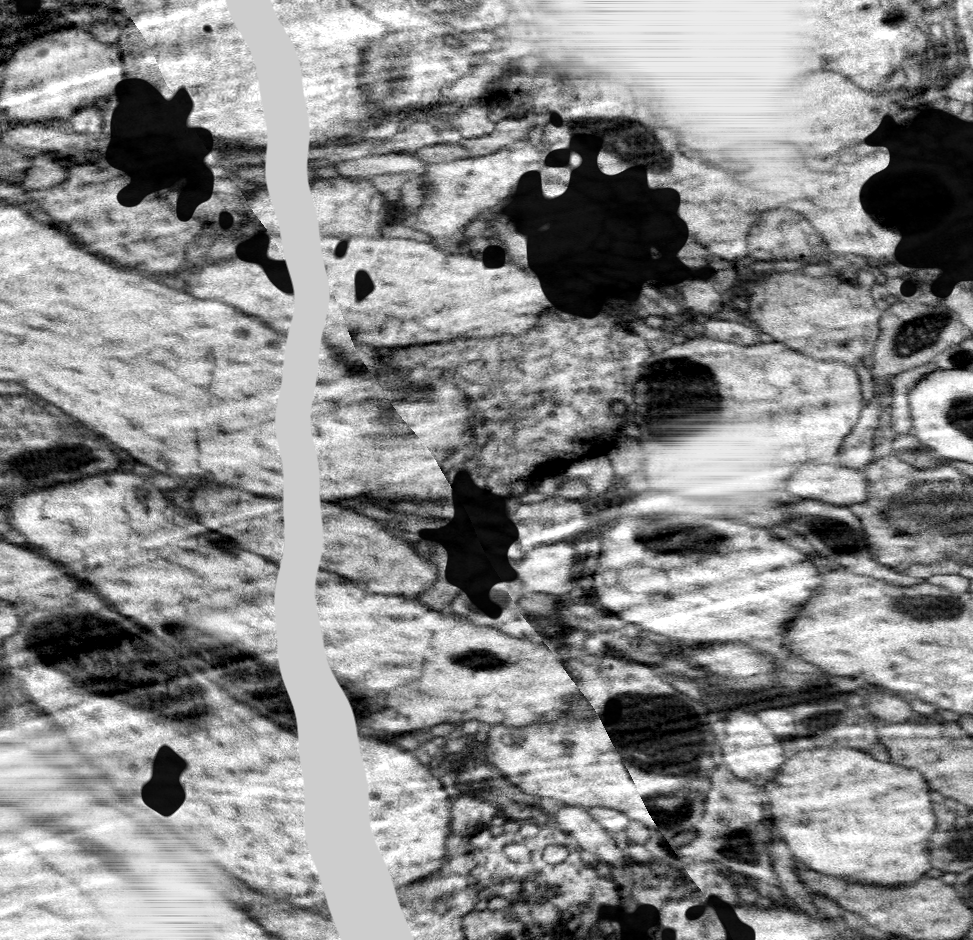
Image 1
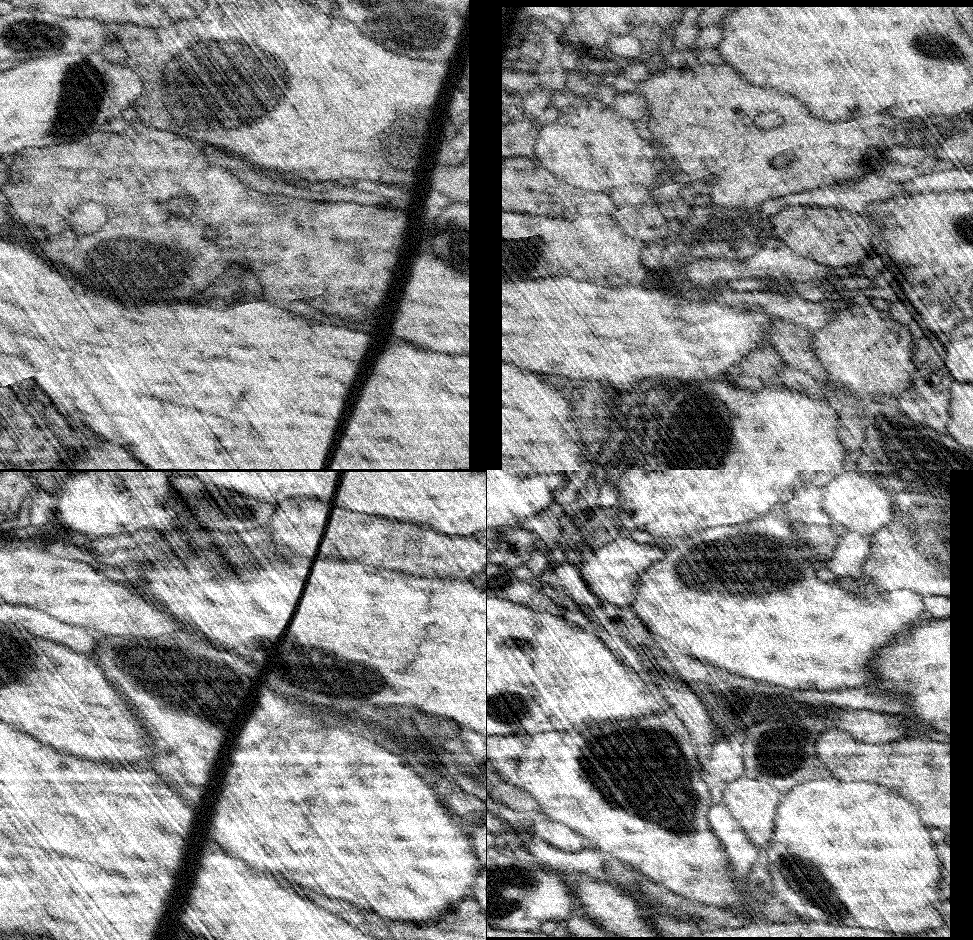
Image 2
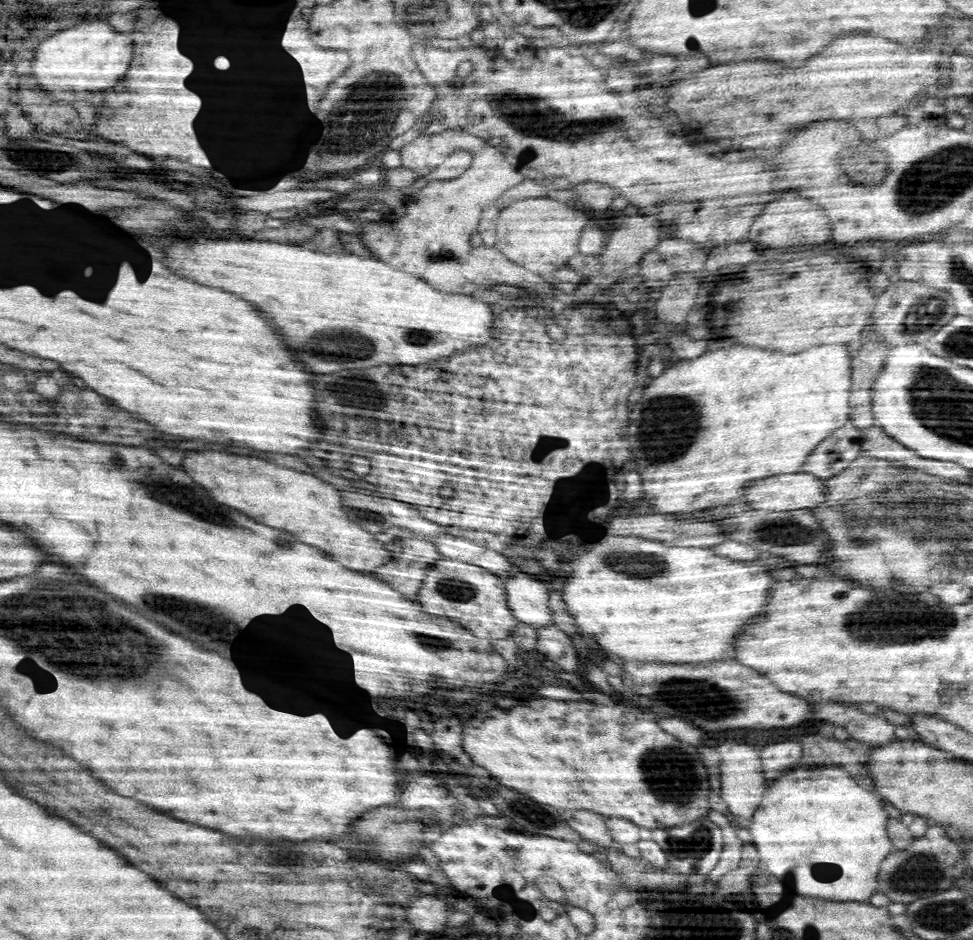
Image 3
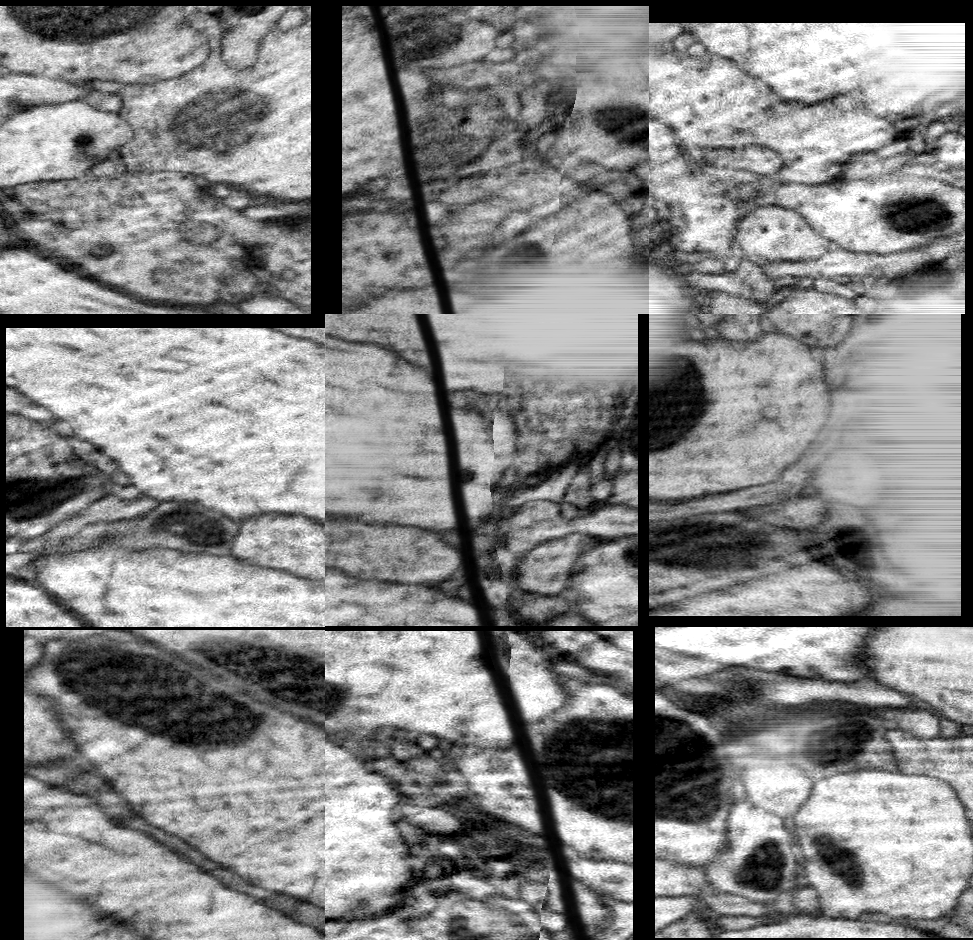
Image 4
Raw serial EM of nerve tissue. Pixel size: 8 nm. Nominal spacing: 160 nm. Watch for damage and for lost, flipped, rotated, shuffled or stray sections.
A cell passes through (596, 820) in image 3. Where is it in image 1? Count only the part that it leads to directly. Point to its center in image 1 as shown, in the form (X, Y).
(575, 818)

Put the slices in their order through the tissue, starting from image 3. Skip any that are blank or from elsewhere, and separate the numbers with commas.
3, 1, 4, 2

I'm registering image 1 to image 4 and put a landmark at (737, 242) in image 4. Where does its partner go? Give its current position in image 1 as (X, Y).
(744, 238)

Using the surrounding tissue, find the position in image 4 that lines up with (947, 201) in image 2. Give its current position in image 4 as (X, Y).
(915, 205)

